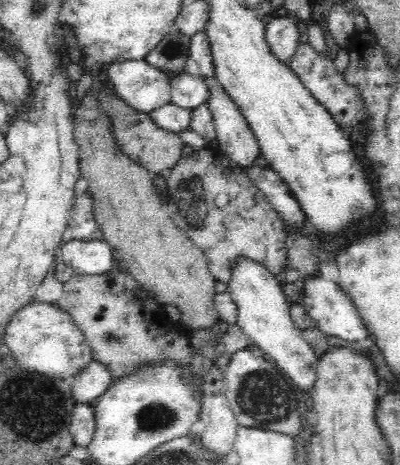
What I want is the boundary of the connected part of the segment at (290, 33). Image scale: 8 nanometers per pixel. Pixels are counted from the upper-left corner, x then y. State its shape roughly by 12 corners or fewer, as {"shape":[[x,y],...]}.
{"shape":[[276,16],[265,24],[273,55],[286,64],[299,43],[293,18]]}

